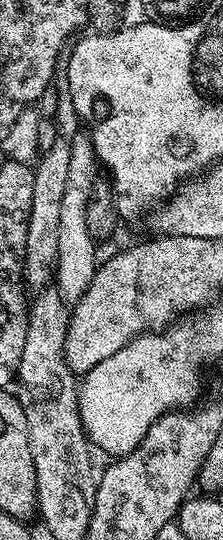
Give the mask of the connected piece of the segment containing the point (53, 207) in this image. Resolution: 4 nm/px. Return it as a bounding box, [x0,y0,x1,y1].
[24,139,71,291]

